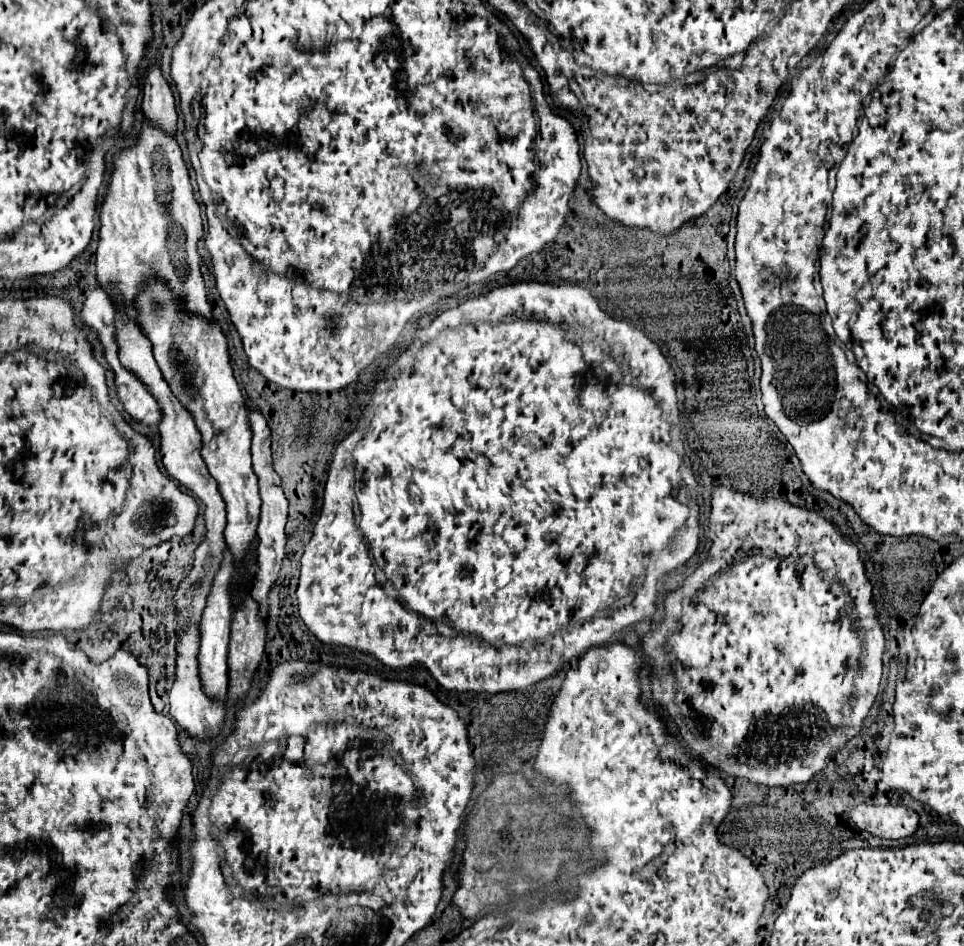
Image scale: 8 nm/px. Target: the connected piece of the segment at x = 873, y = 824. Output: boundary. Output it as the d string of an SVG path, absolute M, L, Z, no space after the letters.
M861 804L851 810L851 820L859 830L887 840L901 840L917 832L917 812L903 806L871 806Z

